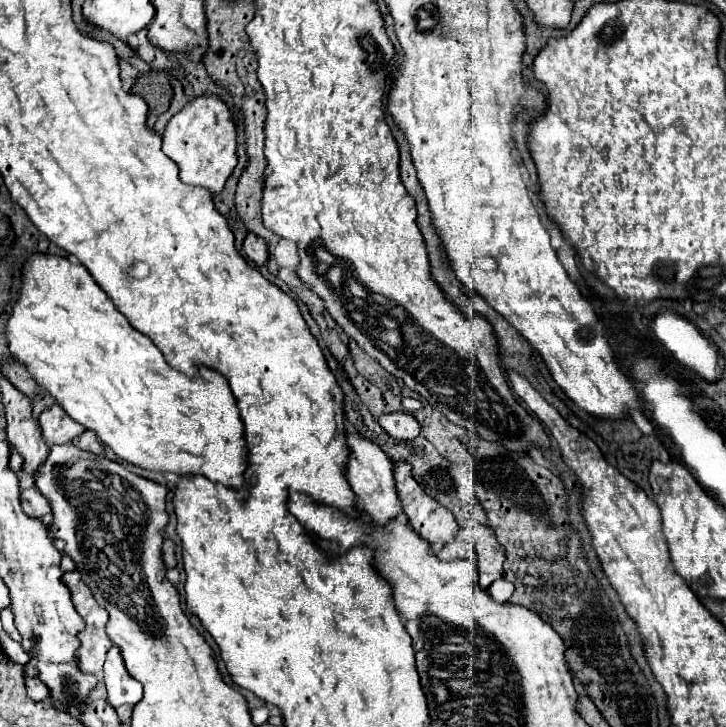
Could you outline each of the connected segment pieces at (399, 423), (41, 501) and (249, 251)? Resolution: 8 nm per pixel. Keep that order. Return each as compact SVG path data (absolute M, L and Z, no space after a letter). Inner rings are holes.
M406 411L386 413L378 421L380 421L382 429L390 437L394 437L398 441L410 441L410 439L414 439L414 437L420 435L420 425L418 425L418 421L414 419L412 413L406 413Z
M32 485L32 487L22 491L22 509L28 515L38 517L38 519L42 519L44 515L48 515L52 511L50 503L46 501L46 497L42 497L42 493L38 493L36 485Z
M248 233L246 241L244 241L244 253L256 263L256 265L266 265L268 261L268 243L254 235L254 233Z

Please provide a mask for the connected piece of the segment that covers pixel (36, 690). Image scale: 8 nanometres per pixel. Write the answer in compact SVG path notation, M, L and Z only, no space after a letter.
M28 661L24 667L26 667L26 689L28 689L28 693L30 693L30 699L34 699L34 701L46 699L46 697L50 695L50 691L48 691L48 687L38 679L36 667L34 667L30 661Z

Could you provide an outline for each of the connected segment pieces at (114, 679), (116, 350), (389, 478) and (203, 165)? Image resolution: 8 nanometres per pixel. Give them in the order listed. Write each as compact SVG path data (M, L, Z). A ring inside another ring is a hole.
M112 647L104 663L106 701L116 709L120 705L136 705L142 699L142 685L130 677L118 647Z
M40 253L32 255L22 269L22 289L20 289L18 295L20 297L14 305L14 313L12 313L12 317L8 319L8 325L6 325L6 337L8 337L8 343L10 343L10 353L16 357L16 361L20 361L28 367L32 377L44 389L48 389L54 395L56 403L62 405L74 421L78 421L80 425L84 425L90 431L96 431L98 439L104 445L108 445L120 459L132 463L136 467L158 471L158 473L170 471L170 473L176 473L180 477L182 475L204 475L206 479L210 479L214 483L220 483L220 485L248 493L249 489L246 479L244 479L244 471L248 467L248 447L246 447L246 439L244 439L244 423L240 419L236 399L234 399L234 395L228 387L228 381L220 373L216 373L214 369L208 369L208 367L200 367L194 377L188 377L188 375L176 371L174 367L170 367L166 363L164 355L158 351L158 347L146 335L142 335L140 331L136 331L128 323L128 319L114 307L112 299L98 287L98 283L92 279L92 275L78 261L74 265L70 259L64 259L64 257L40 255Z
M346 431L346 445L350 449L348 463L346 463L346 479L356 493L358 499L362 499L364 511L372 517L374 523L384 525L390 519L402 515L402 503L398 499L396 487L394 487L394 473L392 473L392 461L388 455L372 441L362 437L360 433L348 433Z
M198 95L180 113L176 113L164 131L162 151L180 167L180 179L188 185L200 185L220 193L226 179L238 163L238 141L232 111L218 95Z

